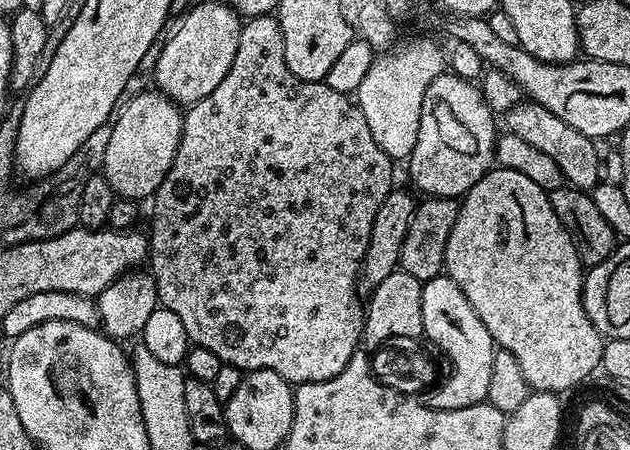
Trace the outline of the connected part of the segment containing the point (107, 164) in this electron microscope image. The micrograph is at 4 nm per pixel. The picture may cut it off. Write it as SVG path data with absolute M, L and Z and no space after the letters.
M158 90L135 92L132 97L118 109L110 125L111 133L103 148L101 176L116 197L143 202L146 196L147 199L154 197L161 182L165 182L165 174L169 174L169 166L173 166L184 113L180 105Z

